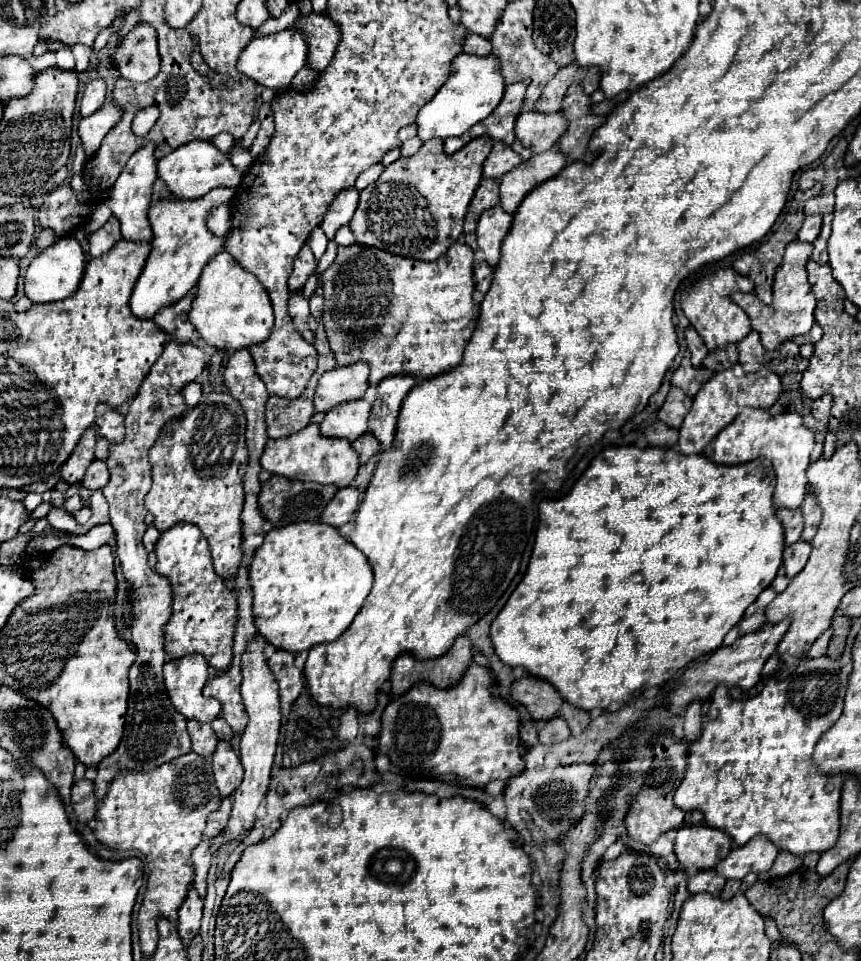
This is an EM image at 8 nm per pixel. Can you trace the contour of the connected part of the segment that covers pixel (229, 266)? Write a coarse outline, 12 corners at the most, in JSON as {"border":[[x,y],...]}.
{"border":[[228,252],[202,270],[188,318],[228,352],[274,326],[266,288]]}

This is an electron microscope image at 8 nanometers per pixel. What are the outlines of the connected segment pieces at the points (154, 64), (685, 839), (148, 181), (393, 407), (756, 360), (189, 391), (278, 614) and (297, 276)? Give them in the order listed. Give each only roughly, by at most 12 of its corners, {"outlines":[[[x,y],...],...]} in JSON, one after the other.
{"outlines":[[[138,24],[116,48],[122,78],[148,82],[160,72],[156,30]],[[706,824],[682,826],[674,850],[684,868],[710,870],[732,838]],[[154,144],[132,154],[106,206],[122,238],[152,242]],[[396,374],[378,384],[368,428],[392,444],[402,400],[414,374]],[[750,332],[738,342],[740,364],[746,372],[764,366],[760,334]],[[194,382],[182,390],[190,408],[202,400],[202,386]],[[320,522],[274,528],[250,564],[260,636],[332,642],[372,590]],[[304,244],[288,280],[290,292],[302,290],[316,272],[316,258]]]}

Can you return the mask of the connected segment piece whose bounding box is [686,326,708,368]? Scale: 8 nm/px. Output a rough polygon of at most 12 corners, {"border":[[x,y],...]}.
{"border":[[686,328],[686,342],[692,354],[692,366],[698,368],[708,350],[700,334]]}

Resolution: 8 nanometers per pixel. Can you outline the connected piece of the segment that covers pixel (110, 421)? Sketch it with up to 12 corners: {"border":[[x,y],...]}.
{"border":[[106,404],[96,408],[98,432],[110,442],[122,442],[124,416]]}

